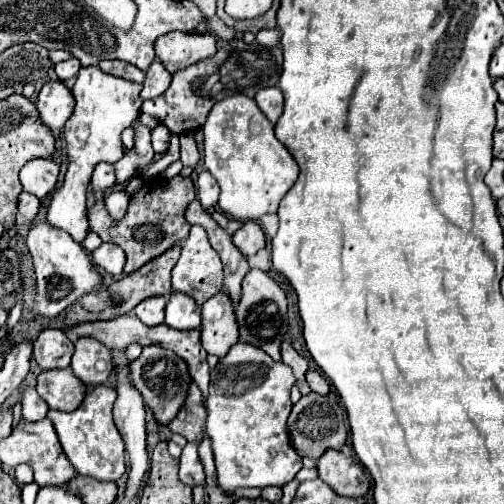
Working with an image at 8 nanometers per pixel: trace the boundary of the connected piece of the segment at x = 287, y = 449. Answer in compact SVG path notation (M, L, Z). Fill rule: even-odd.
M241 341L211 369L211 387L205 400L209 413L206 433L213 445L217 479L223 491L229 493L237 487L283 487L303 467L287 433L289 389L293 383L291 367L283 361L273 361L263 349Z

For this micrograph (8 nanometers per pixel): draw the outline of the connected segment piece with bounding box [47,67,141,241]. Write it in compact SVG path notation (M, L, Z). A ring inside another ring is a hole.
M81 67L71 91L73 91L77 105L63 129L69 165L67 165L63 187L53 193L51 205L47 209L47 221L53 227L65 229L75 241L83 241L87 235L87 229L89 229L85 193L87 193L91 173L97 163L101 163L101 161L115 163L123 157L125 149L123 149L121 133L139 117L141 85L127 81L123 77L107 75L99 67Z

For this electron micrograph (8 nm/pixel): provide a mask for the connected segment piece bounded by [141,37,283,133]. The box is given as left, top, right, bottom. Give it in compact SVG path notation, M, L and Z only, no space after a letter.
M231 39L231 41L217 41L217 53L213 57L207 57L195 65L189 65L187 69L173 75L173 81L169 89L143 103L143 113L149 113L157 117L163 125L169 127L171 133L187 133L197 131L203 127L213 103L217 103L223 97L243 93L253 97L259 89L277 85L281 77L281 47L261 47L257 43L245 43L243 39Z

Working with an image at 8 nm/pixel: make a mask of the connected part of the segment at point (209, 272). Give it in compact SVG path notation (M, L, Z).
M193 225L189 237L181 243L181 257L173 267L173 289L193 297L199 305L203 305L209 297L223 289L223 265L215 249L209 245L209 237L203 227Z

